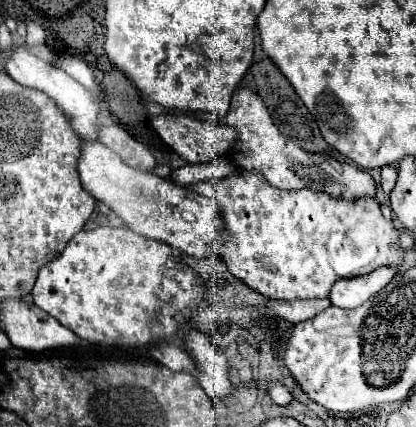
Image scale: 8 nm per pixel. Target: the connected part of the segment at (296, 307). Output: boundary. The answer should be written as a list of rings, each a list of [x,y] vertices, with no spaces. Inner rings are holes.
[[[294,299],[294,301],[268,301],[266,307],[270,313],[278,319],[284,319],[288,323],[300,323],[322,309],[330,307],[330,299]]]

